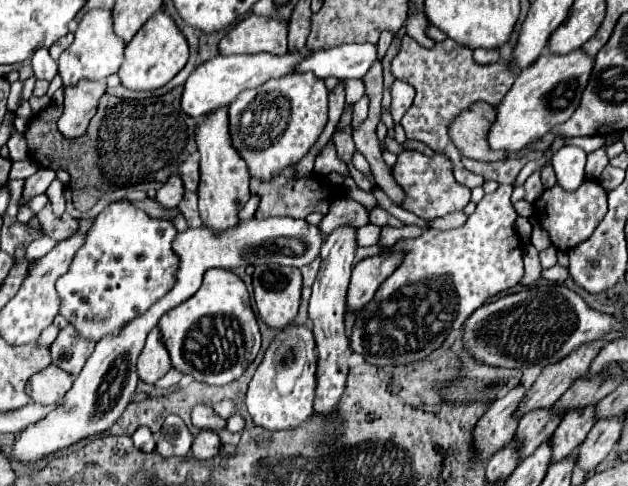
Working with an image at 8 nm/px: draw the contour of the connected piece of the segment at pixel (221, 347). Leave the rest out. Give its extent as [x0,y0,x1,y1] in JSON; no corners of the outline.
[159,269,261,385]

